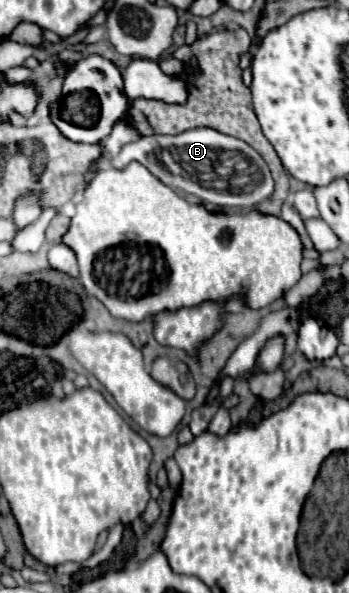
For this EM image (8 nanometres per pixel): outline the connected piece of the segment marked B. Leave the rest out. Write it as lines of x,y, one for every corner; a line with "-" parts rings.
194,128
176,136
144,136
126,144
112,166
124,170
130,162
146,166
162,184
192,194
198,200
222,208
250,208
272,198
274,180
264,158
246,142
214,128

